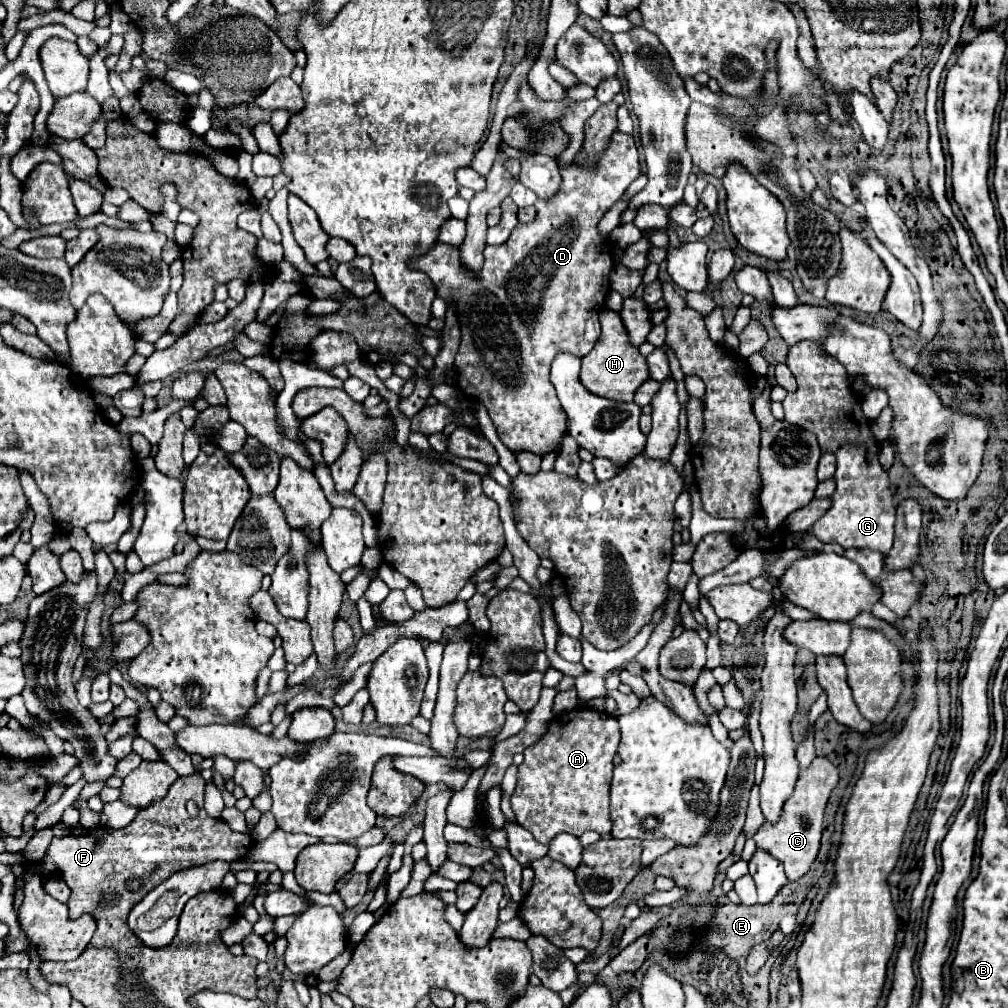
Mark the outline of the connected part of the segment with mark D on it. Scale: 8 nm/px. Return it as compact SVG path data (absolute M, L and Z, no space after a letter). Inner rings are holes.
M615 132L609 148L599 156L593 170L581 168L575 160L561 168L561 188L549 200L537 200L537 216L529 224L517 224L507 244L487 246L485 264L479 276L463 270L459 250L447 244L435 244L421 258L411 260L411 268L427 272L437 286L437 296L455 304L461 322L463 340L455 356L457 388L471 400L479 400L489 410L499 438L513 452L533 452L545 456L561 450L561 440L569 432L567 414L563 412L555 388L549 380L549 368L557 354L567 352L583 358L591 352L599 338L599 310L605 308L609 294L609 272L613 268L613 246L599 234L597 224L604 214L623 196L629 184L641 174L639 154L633 136Z

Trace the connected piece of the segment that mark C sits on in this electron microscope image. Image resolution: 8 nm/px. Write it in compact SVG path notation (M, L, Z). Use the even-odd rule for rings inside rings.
M815 758L813 764L799 774L795 792L791 800L787 800L779 824L765 822L761 830L753 836L759 850L769 852L773 858L777 858L785 866L785 874L791 882L803 878L819 854L821 832L823 832L823 810L837 780L839 780L837 768L827 758Z

